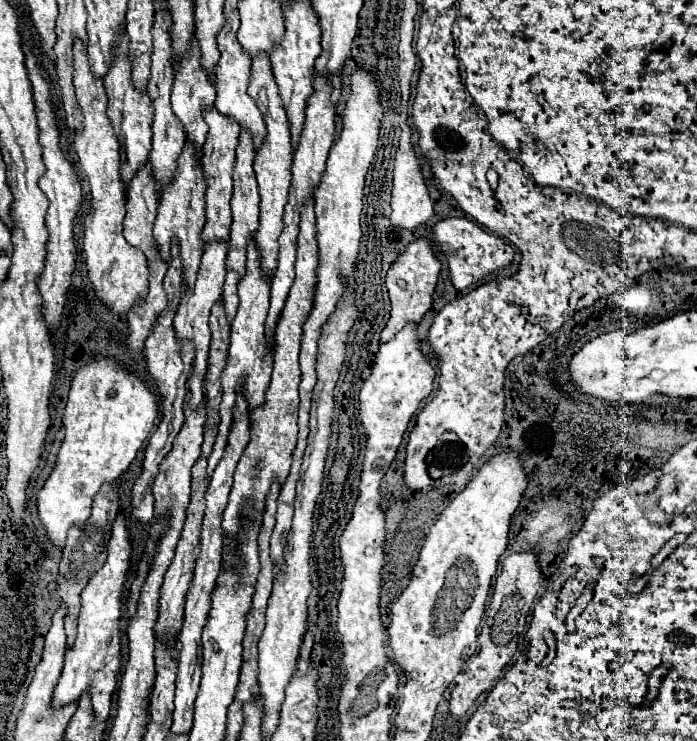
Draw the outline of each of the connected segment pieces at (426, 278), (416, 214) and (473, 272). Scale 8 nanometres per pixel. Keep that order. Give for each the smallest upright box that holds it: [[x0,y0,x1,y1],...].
[[382,237,440,343],[390,117,434,229],[432,217,516,291]]

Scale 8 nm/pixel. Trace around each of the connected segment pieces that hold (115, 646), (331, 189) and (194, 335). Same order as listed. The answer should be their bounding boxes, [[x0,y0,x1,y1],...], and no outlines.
[[54,513,132,721],[270,67,384,567],[174,241,230,407]]

